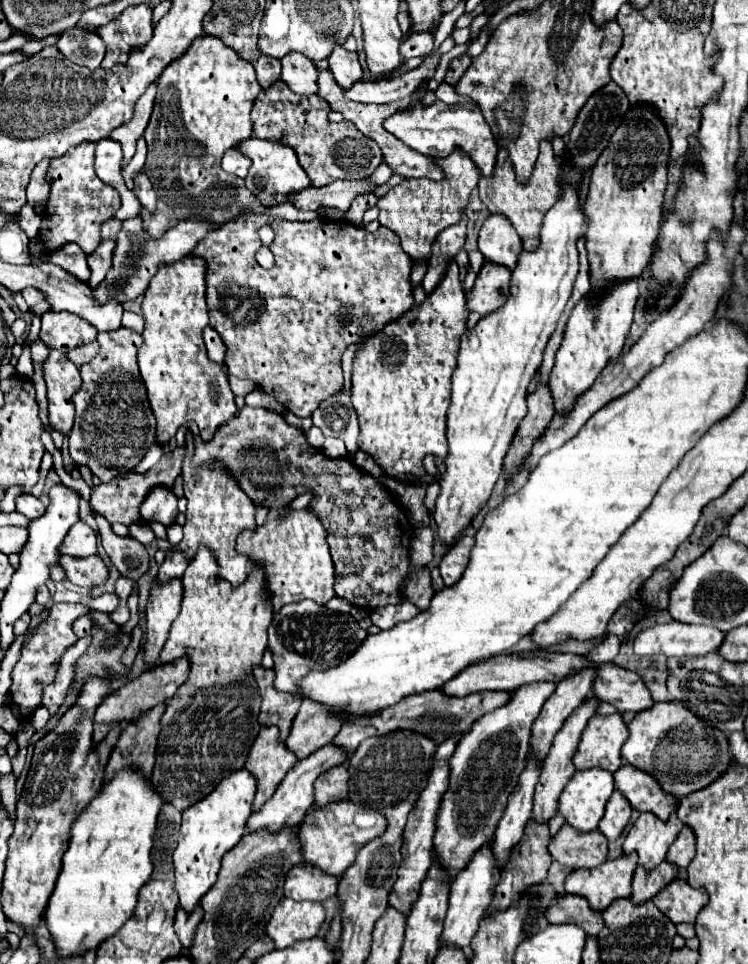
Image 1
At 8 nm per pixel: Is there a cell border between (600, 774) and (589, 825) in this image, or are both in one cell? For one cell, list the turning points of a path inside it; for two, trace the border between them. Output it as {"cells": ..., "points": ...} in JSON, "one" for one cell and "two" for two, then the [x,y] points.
{"cells":"one","points":[[582,823]]}

